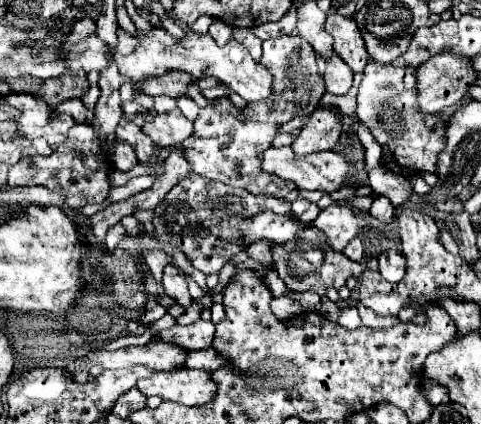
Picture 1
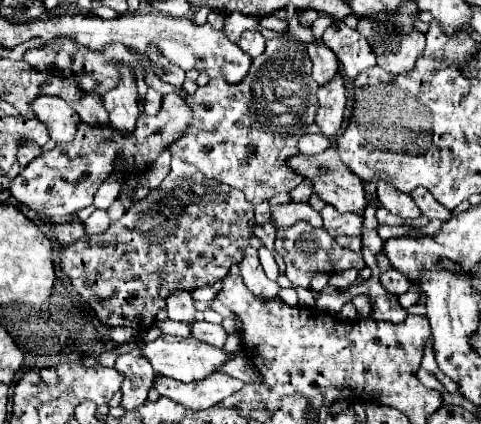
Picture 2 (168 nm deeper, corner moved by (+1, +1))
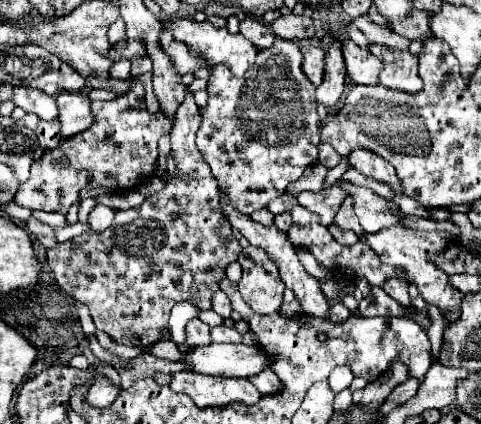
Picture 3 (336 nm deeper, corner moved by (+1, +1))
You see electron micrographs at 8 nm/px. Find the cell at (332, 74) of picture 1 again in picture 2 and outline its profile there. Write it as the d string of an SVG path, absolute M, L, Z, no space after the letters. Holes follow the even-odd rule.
M307 44L307 54L309 54L311 62L313 62L315 82L319 82L319 86L327 84L337 74L337 68L339 68L337 56L325 44Z

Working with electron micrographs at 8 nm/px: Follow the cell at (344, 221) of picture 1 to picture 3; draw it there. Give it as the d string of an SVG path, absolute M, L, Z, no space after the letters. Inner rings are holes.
M345 198L343 200L343 204L339 206L339 212L337 212L337 216L335 216L335 224L339 226L339 228L343 228L343 230L353 230L357 236L363 236L365 234L365 230L361 228L361 224L357 222L357 216L353 214L353 204Z

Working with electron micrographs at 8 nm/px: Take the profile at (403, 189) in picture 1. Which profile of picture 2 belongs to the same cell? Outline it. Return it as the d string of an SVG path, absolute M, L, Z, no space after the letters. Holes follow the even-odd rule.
M425 188L415 190L411 196L413 196L413 200L417 202L417 206L419 206L421 214L423 214L423 216L427 216L429 220L435 220L435 218L437 218L437 220L441 220L441 222L447 222L447 220L453 216L453 212L449 212L445 206L437 204Z

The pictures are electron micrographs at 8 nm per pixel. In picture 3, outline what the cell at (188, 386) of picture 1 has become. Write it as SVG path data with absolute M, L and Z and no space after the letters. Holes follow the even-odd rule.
M177 372L171 376L169 388L187 394L197 406L223 406L229 402L255 404L261 394L247 378L209 378L201 374Z

